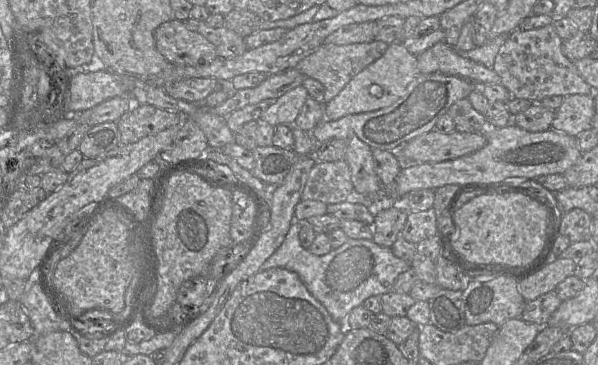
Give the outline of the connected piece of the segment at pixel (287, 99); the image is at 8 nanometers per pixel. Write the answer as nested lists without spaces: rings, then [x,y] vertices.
[[[298,86],[275,99],[260,119],[272,126],[279,124],[293,126],[308,97],[308,91],[303,86]]]

